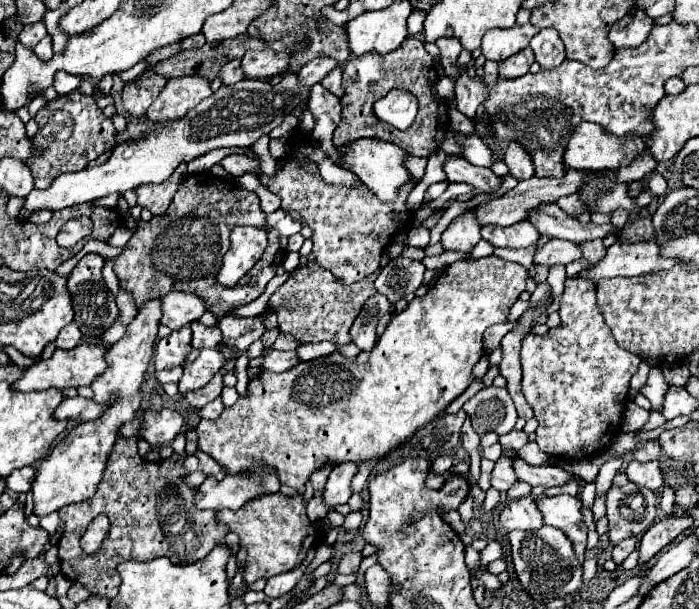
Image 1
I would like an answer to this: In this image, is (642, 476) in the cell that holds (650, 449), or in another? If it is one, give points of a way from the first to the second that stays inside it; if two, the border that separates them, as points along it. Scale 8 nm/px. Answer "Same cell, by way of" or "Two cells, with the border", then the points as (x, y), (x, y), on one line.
Two cells, with the border (633, 459), (635, 459), (637, 462), (642, 463), (647, 463), (653, 460), (659, 460)

